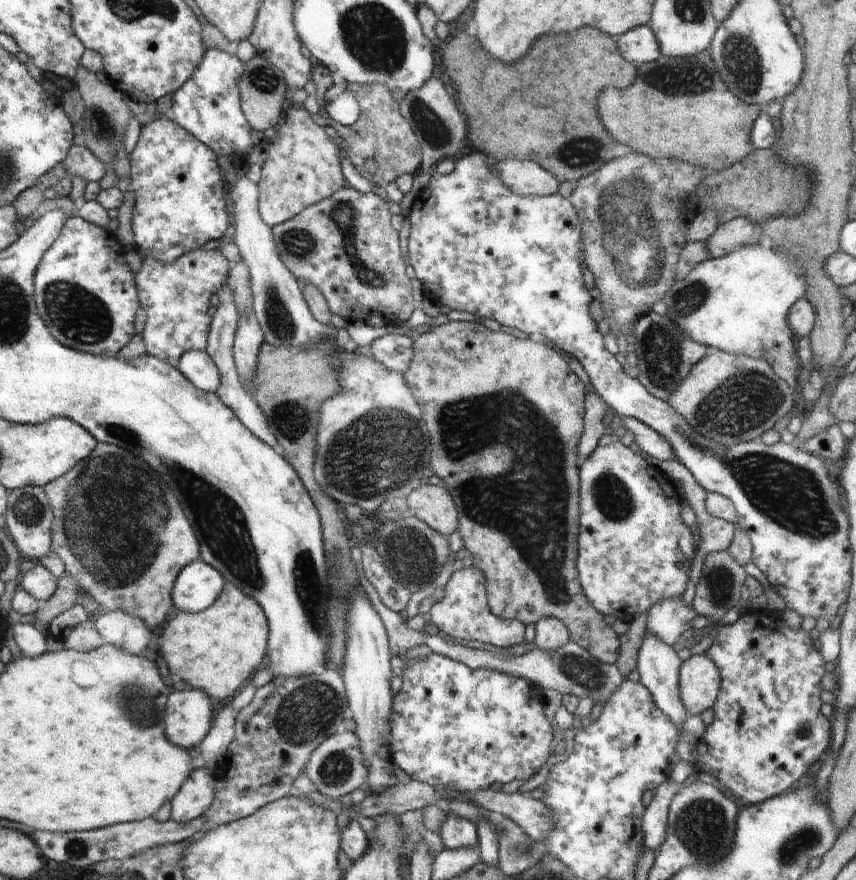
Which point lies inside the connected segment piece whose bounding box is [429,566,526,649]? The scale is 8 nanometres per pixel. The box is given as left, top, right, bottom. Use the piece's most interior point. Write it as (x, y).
(463, 613)

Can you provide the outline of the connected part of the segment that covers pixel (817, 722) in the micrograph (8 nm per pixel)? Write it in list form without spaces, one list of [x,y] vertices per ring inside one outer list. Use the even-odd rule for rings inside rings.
[[[751,610],[751,612],[740,615],[739,618],[729,625],[716,626],[711,636],[706,640],[704,654],[716,665],[721,678],[720,692],[713,704],[714,720],[704,731],[701,743],[695,745],[695,762],[693,766],[696,772],[708,773],[714,776],[721,786],[726,788],[728,798],[732,799],[737,806],[741,804],[753,804],[764,802],[769,798],[774,798],[782,792],[787,791],[794,786],[794,782],[798,782],[802,777],[807,776],[807,770],[822,756],[822,753],[832,739],[832,724],[828,721],[820,711],[820,692],[821,680],[826,672],[824,670],[825,661],[822,659],[821,652],[814,647],[814,641],[810,637],[809,632],[804,631],[801,627],[792,628],[784,622],[782,613],[767,610]]]

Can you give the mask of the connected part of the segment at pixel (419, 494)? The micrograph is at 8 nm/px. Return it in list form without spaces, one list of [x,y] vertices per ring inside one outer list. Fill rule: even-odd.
[[[419,485],[407,494],[408,514],[417,516],[436,532],[449,537],[459,527],[459,514],[445,486]]]

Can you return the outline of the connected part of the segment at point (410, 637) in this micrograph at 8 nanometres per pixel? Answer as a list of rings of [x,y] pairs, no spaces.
[[[351,545],[350,557],[352,557],[352,560],[356,563],[359,581],[361,585],[364,586],[368,599],[373,604],[375,611],[379,614],[380,620],[386,629],[389,638],[389,649],[392,656],[398,656],[400,652],[404,652],[404,650],[407,651],[410,648],[418,649],[425,647],[425,634],[422,631],[415,631],[413,627],[406,625],[406,616],[404,614],[386,608],[380,600],[374,586],[372,586],[372,584],[368,582],[368,578],[364,576],[361,563],[362,550],[360,550],[358,545]]]

